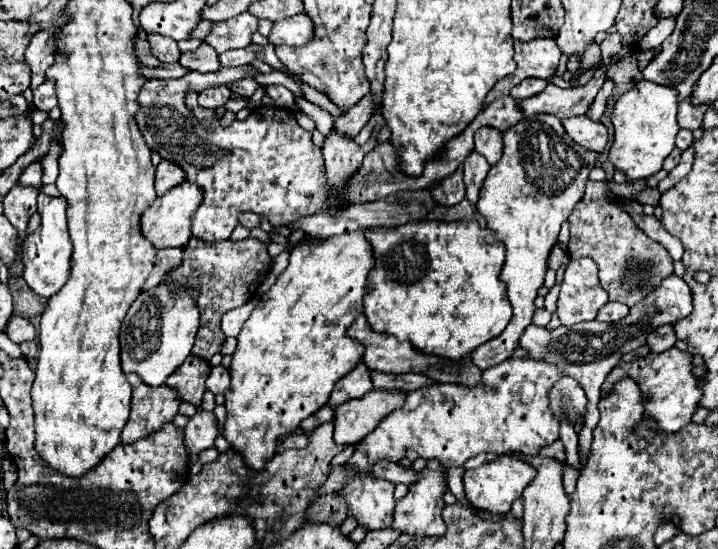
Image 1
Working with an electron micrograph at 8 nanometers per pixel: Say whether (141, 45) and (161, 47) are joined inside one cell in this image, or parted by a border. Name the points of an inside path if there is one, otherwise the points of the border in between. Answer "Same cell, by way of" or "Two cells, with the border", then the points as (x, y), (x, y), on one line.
Two cells, with the border (147, 40), (149, 42), (149, 47), (151, 48), (152, 54), (156, 56), (157, 59), (160, 59), (163, 63)

